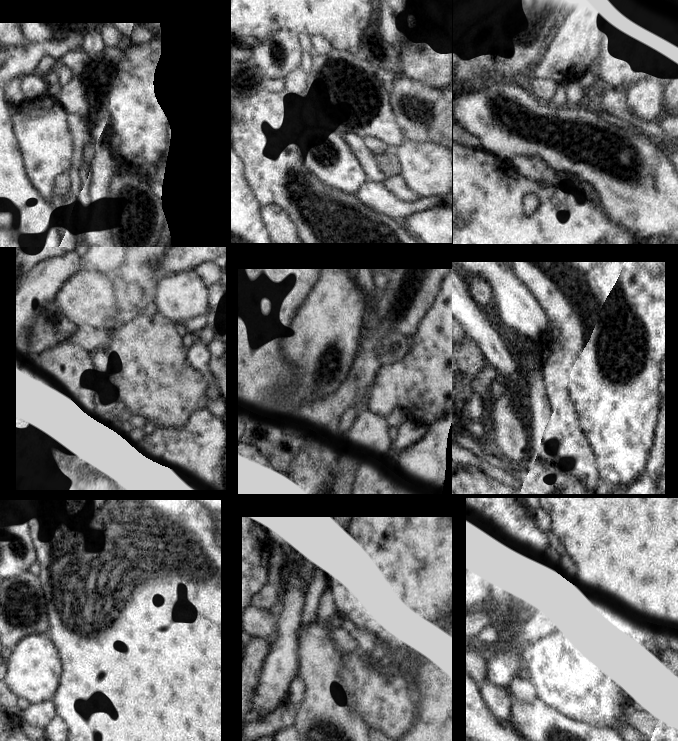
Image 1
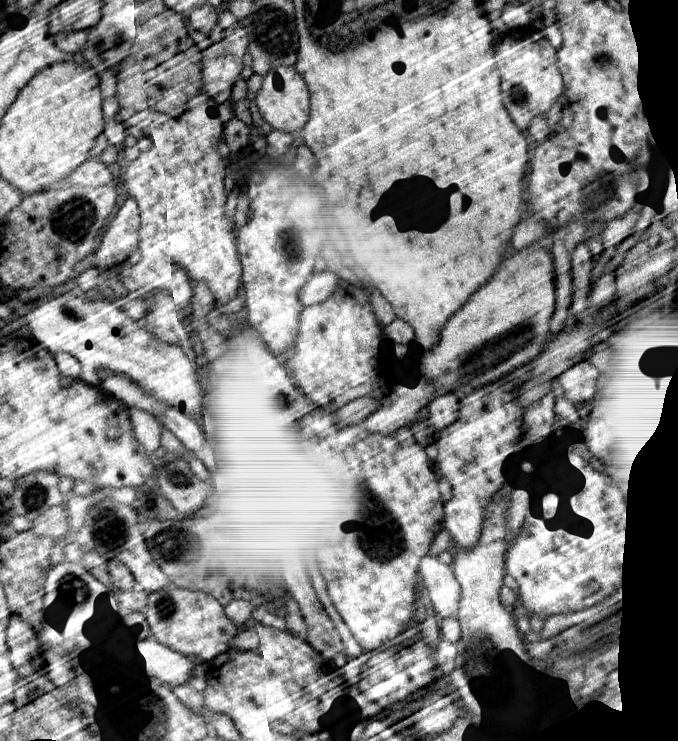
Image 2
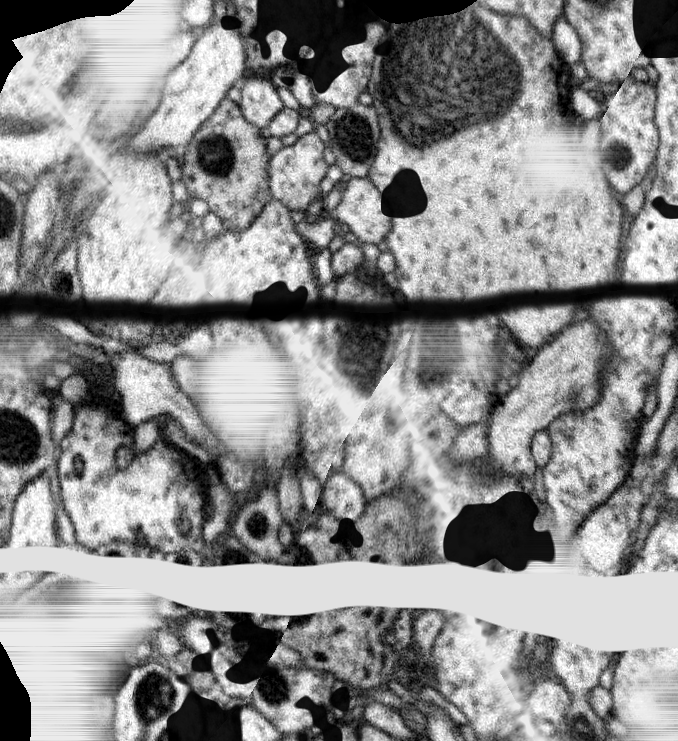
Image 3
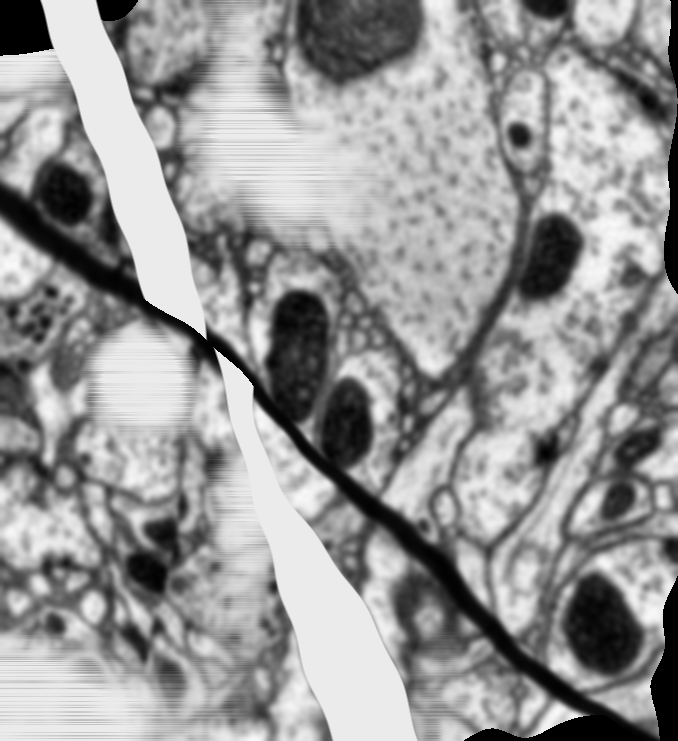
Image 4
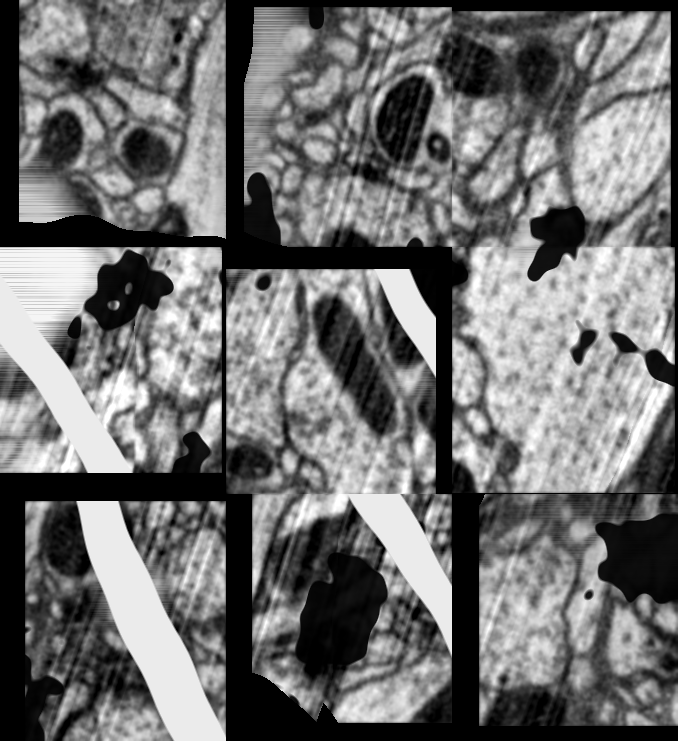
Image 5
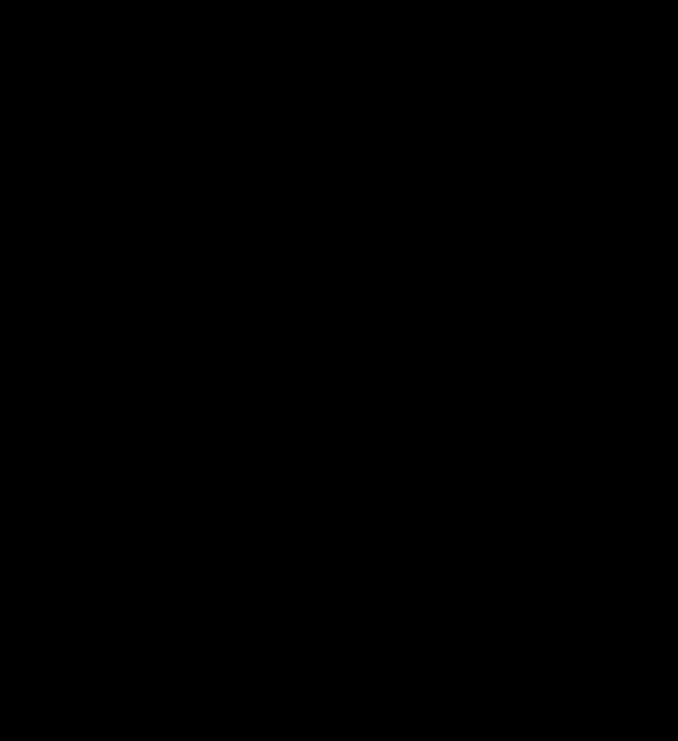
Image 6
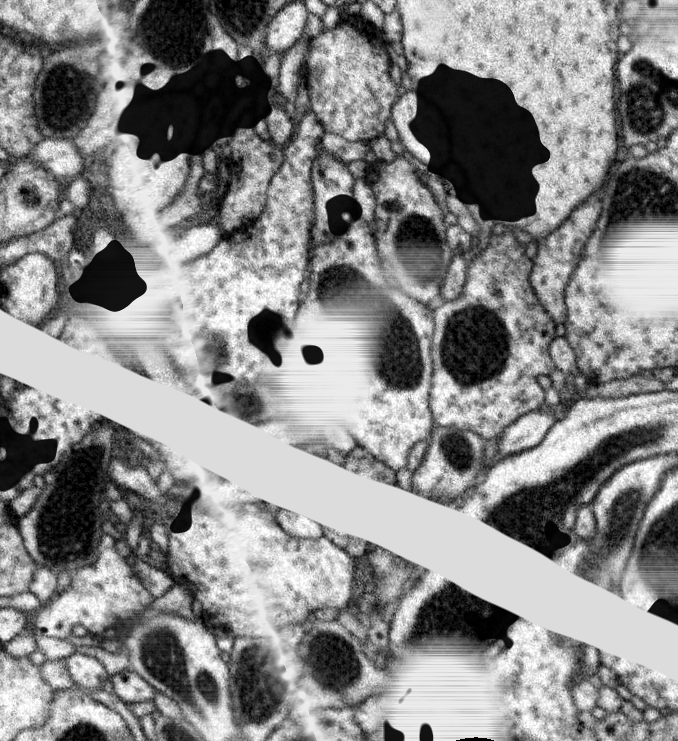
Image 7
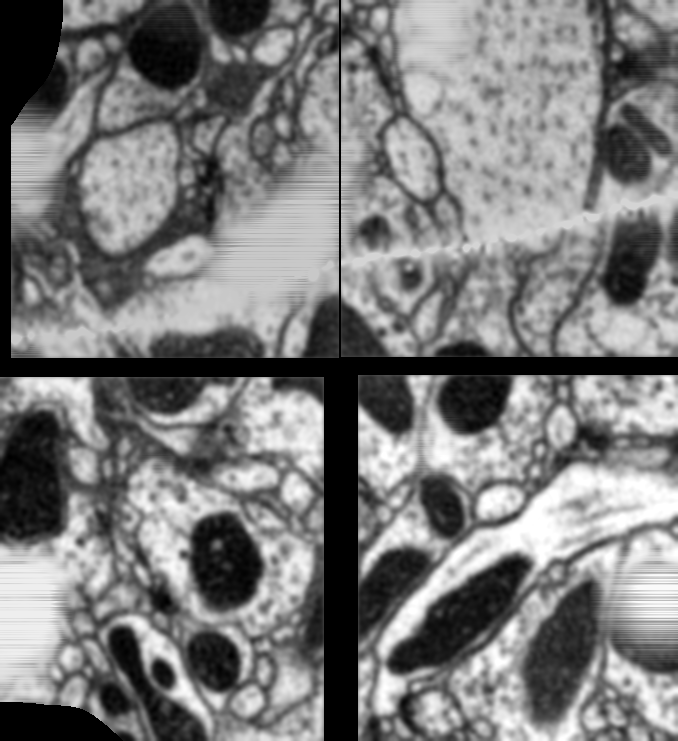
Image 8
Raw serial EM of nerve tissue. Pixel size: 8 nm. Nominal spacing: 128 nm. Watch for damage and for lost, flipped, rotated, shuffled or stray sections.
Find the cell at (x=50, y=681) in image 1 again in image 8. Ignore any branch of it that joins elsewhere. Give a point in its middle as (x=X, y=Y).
(x=413, y=157)

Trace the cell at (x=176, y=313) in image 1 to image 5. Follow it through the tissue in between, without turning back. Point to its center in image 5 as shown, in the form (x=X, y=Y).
(x=161, y=510)

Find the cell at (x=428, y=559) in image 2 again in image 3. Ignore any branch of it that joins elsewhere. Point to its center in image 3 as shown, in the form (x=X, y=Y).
(x=549, y=702)

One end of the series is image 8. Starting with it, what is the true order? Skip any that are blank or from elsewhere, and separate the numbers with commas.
8, 7, 5, 4, 3, 2, 1

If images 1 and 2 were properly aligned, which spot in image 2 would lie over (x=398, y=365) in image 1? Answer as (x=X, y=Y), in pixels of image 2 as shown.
(x=604, y=318)

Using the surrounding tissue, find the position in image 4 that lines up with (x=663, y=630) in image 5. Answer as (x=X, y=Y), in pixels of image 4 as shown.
(x=63, y=516)

